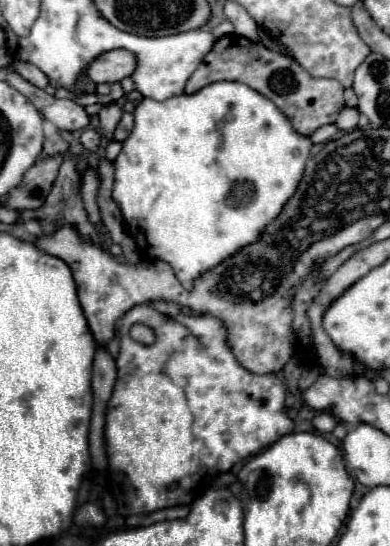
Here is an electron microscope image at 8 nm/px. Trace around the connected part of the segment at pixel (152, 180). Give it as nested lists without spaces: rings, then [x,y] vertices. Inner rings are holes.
[[[213,82],[195,94],[173,96],[165,102],[143,98],[137,104],[133,116],[135,116],[135,126],[133,126],[129,138],[123,142],[121,154],[113,162],[113,166],[115,166],[113,200],[119,204],[123,220],[125,220],[125,230],[135,240],[141,256],[145,260],[159,258],[159,260],[165,260],[167,264],[171,264],[177,280],[185,288],[191,288],[193,280],[201,272],[213,268],[213,264],[219,264],[221,260],[225,260],[225,256],[231,256],[233,252],[237,252],[237,248],[243,248],[245,244],[249,244],[249,240],[257,240],[257,232],[261,232],[261,228],[265,228],[265,224],[269,224],[269,220],[273,220],[273,216],[277,216],[277,212],[281,212],[281,204],[285,204],[285,200],[289,200],[289,196],[293,196],[293,188],[297,188],[297,184],[301,180],[301,172],[305,168],[309,150],[313,146],[307,136],[297,136],[297,132],[293,132],[289,120],[285,120],[285,116],[281,116],[281,110],[271,100],[265,100],[265,96],[261,96],[259,92],[253,92],[253,88],[249,88],[241,82]]]

